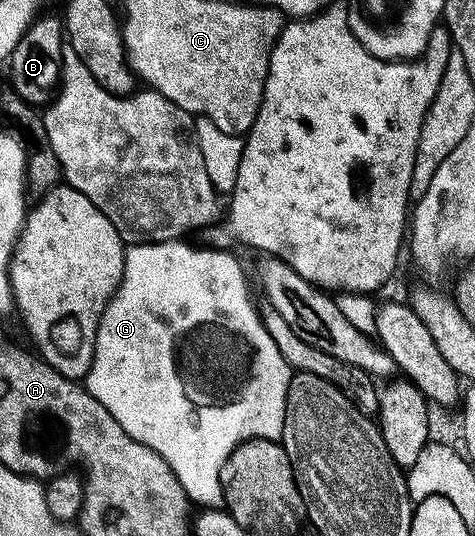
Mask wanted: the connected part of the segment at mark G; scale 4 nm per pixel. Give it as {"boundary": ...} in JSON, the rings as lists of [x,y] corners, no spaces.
{"boundary":[[[166,240],[163,242],[142,242],[133,244],[125,251],[125,267],[121,282],[117,285],[112,298],[101,313],[99,328],[95,336],[93,363],[89,373],[83,379],[85,389],[119,420],[123,432],[139,444],[147,444],[171,468],[185,489],[186,499],[190,503],[198,502],[201,508],[221,508],[225,504],[225,496],[221,493],[221,466],[231,456],[231,452],[241,442],[249,438],[280,439],[283,432],[283,416],[285,415],[285,397],[287,384],[291,377],[291,367],[283,360],[283,352],[279,352],[275,340],[271,340],[271,332],[267,332],[262,311],[257,311],[253,298],[249,295],[249,282],[245,279],[245,270],[241,262],[233,254],[225,250],[204,250],[201,246],[188,246],[185,240]]]}

